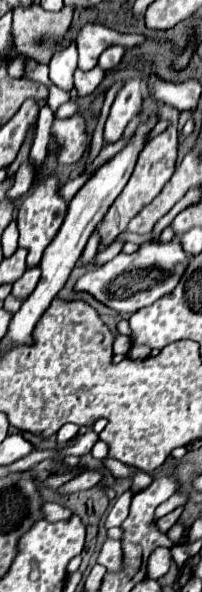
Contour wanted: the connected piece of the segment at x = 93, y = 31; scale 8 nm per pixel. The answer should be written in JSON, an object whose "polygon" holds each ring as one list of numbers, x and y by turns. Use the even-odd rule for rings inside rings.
{"polygon":[[90,21,86,25,80,27,78,31,78,67,82,71,88,71,96,65,100,53,104,49,108,49,110,45,140,45,146,37,138,35,138,33,120,33,116,29,110,29,102,23]]}

